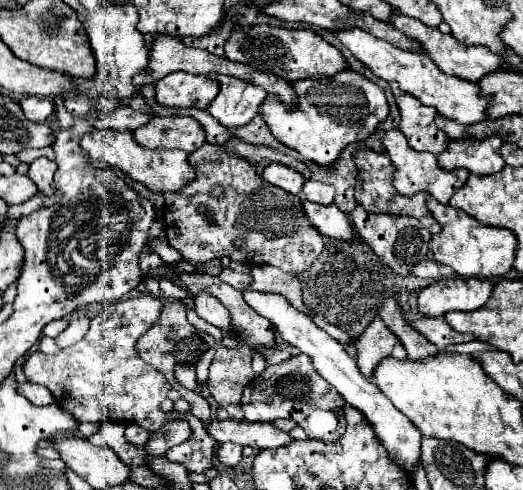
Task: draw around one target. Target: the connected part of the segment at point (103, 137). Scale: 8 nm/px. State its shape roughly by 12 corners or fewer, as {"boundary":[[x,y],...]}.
{"boundary":[[128,129],[80,147],[156,193],[196,177],[180,149],[142,149]]}

